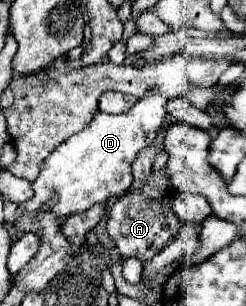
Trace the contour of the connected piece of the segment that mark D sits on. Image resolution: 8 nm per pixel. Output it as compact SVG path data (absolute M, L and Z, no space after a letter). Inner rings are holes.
M151 91L147 93L147 97L141 97L131 111L123 115L95 113L87 129L71 135L47 157L47 161L43 161L41 173L33 183L35 195L19 205L19 213L29 213L31 217L35 217L43 207L47 207L47 211L51 211L57 219L63 219L83 213L101 201L121 197L133 181L133 159L139 151L153 143L157 131L167 117L165 105L167 99L159 95L159 91ZM53 195L57 195L57 201L53 205L47 205L49 201L53 201Z

